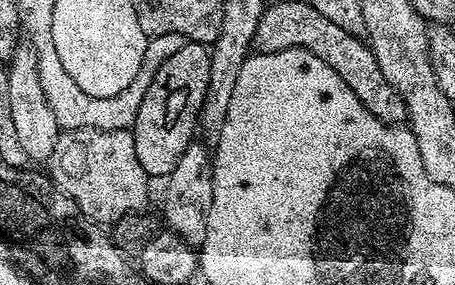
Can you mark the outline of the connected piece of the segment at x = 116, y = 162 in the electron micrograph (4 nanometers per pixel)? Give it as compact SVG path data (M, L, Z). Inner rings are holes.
M71 128L62 131L47 167L47 175L57 190L71 198L83 215L102 226L112 225L128 212L142 211L149 200L151 177L145 173L143 166L139 166L139 158L135 158L133 134L127 128Z

